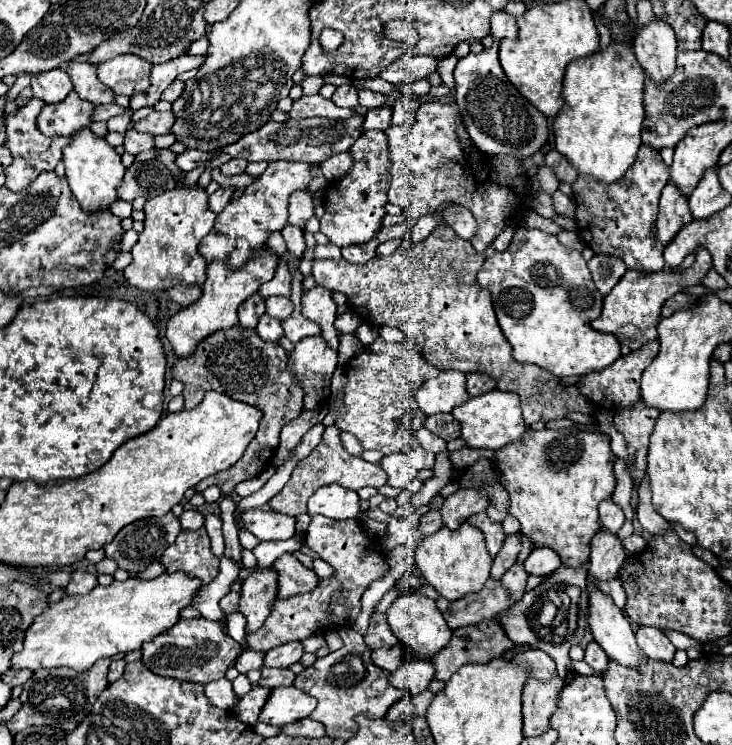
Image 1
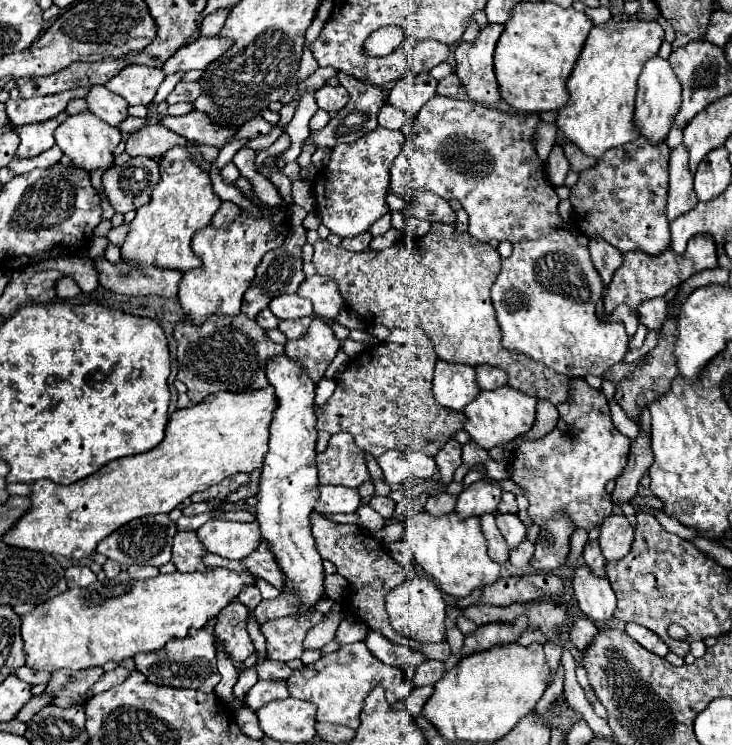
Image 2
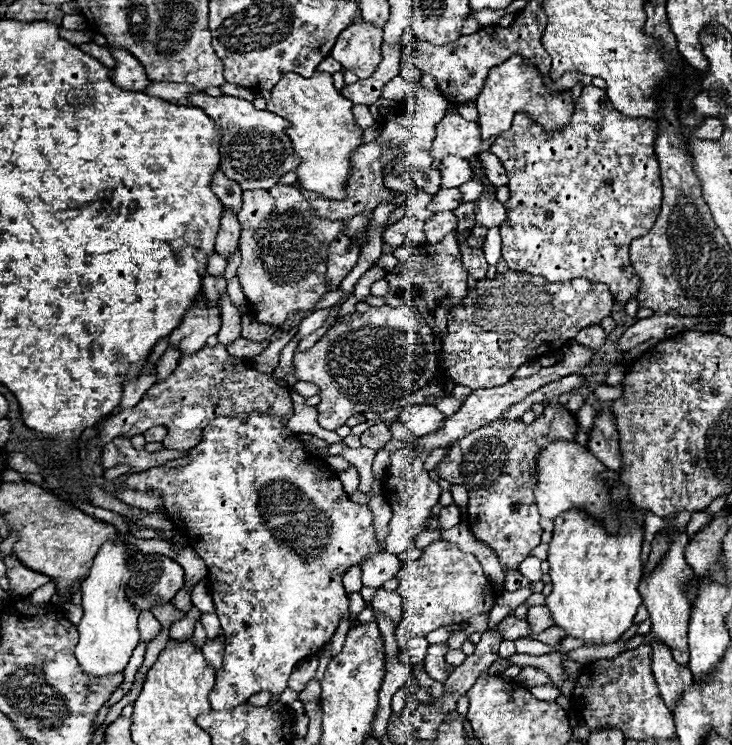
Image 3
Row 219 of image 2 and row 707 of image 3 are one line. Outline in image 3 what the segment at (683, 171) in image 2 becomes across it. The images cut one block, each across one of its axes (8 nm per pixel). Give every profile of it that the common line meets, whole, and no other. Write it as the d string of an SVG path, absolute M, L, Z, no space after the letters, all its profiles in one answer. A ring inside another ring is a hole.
M652 642L652 670L660 686L660 696L670 710L676 708L680 696L692 686L692 674L688 666L680 666L670 656L670 650L664 644Z

